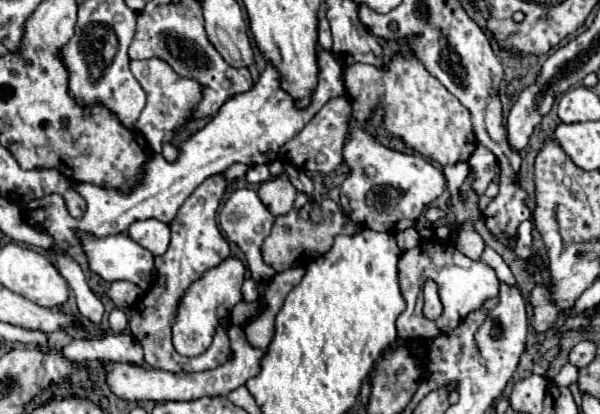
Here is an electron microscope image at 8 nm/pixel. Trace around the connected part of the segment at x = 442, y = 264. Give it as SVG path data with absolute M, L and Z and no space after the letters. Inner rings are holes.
M422 243L410 251L404 251L398 261L398 281L402 297L406 299L406 309L396 321L396 331L402 339L434 339L456 329L468 313L480 309L488 299L496 297L500 289L500 281L490 265L462 257L458 251L448 251L446 245L436 243ZM424 277L434 277L444 303L444 315L436 321L428 321L422 314Z

